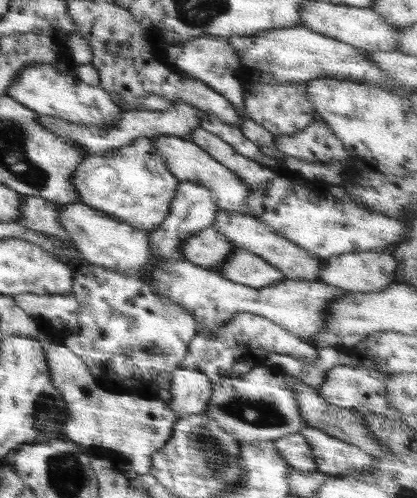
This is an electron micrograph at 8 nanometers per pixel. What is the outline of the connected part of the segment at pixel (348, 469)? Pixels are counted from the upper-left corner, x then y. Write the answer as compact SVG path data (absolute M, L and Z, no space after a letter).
M306 426L298 433L302 433L312 445L316 470L324 476L344 477L372 470L374 457L360 450L358 446L334 438L312 426Z

